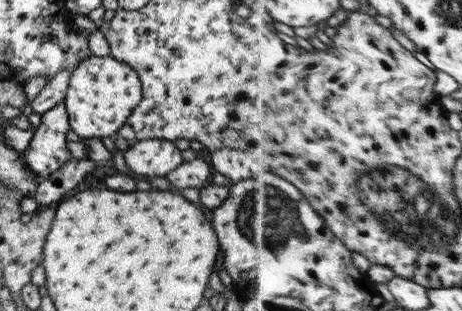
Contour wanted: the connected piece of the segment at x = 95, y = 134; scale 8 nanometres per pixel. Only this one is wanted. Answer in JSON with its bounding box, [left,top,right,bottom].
[63,55,141,139]

